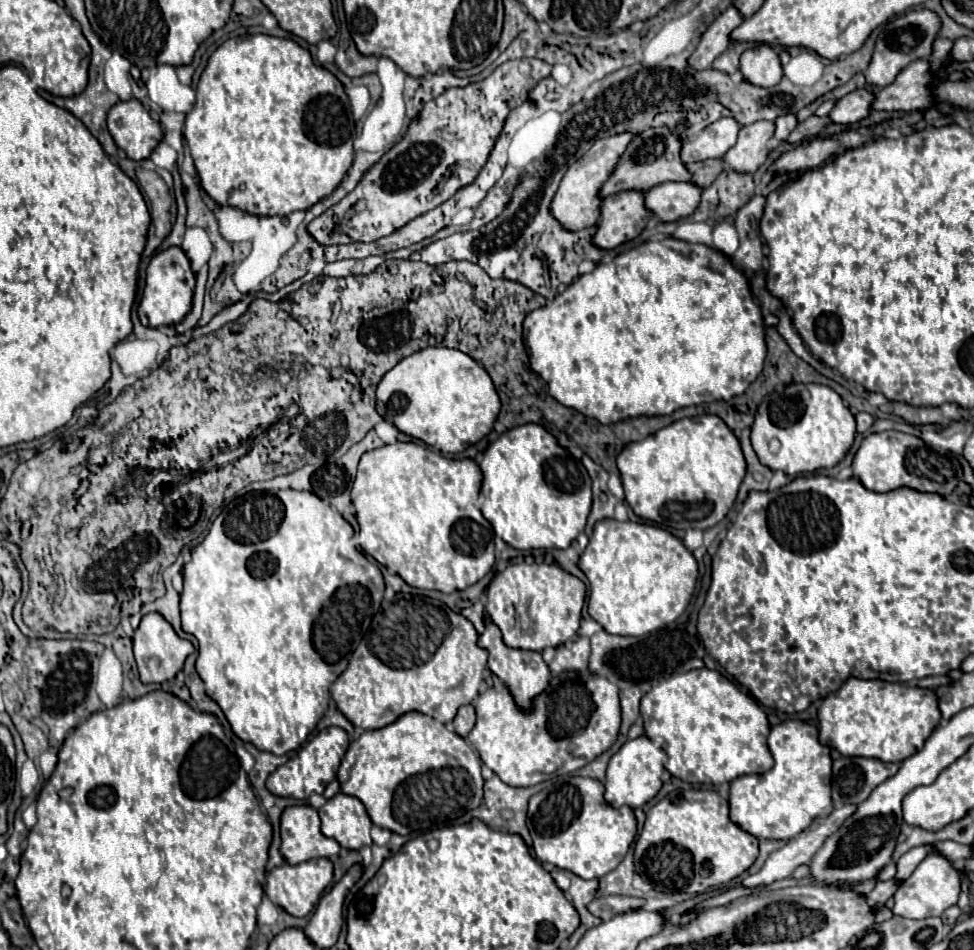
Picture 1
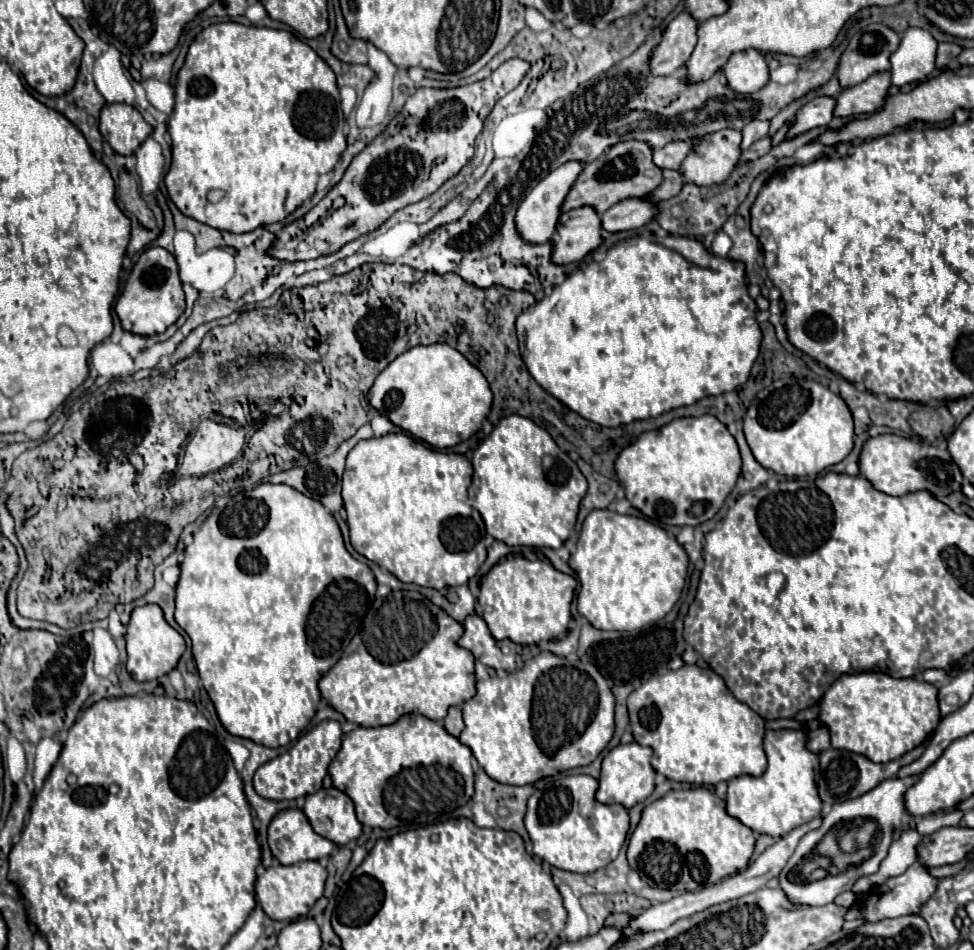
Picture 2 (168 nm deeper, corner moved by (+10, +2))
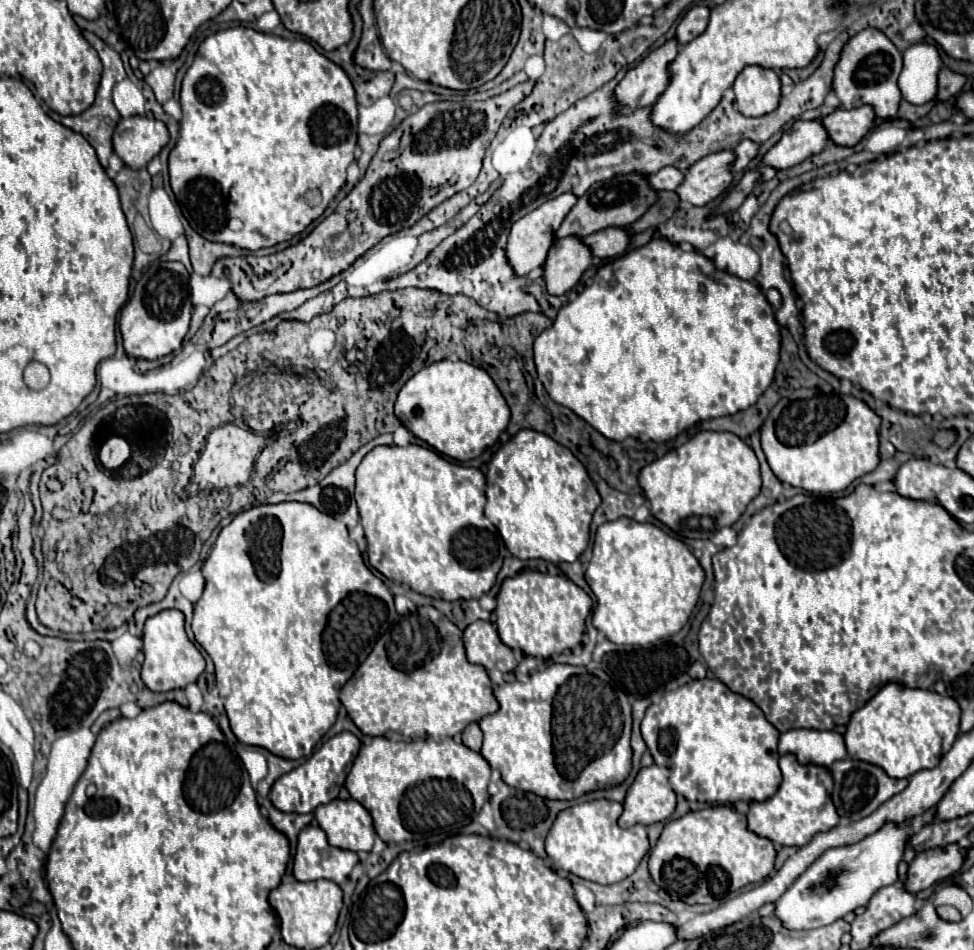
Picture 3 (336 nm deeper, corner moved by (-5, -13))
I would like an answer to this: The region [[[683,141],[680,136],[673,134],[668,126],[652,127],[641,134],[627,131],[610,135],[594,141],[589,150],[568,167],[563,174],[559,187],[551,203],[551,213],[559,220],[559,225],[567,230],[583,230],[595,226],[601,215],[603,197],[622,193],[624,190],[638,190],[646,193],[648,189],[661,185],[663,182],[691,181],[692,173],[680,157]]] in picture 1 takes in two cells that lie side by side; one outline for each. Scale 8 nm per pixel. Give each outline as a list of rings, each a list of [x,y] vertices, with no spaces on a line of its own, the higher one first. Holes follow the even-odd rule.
[[[668,126],[652,127],[641,134],[636,134],[619,158],[618,165],[615,166],[610,178],[603,183],[599,193],[602,197],[622,193],[624,190],[638,190],[646,193],[648,189],[663,182],[691,181],[692,173],[680,157],[682,146],[683,141],[680,136],[673,134]]]
[[[623,131],[594,141],[589,150],[568,167],[551,203],[551,213],[559,220],[559,225],[562,225],[563,229],[575,231],[597,225],[603,202],[599,190],[614,172],[619,158],[624,154],[634,136],[634,133]]]

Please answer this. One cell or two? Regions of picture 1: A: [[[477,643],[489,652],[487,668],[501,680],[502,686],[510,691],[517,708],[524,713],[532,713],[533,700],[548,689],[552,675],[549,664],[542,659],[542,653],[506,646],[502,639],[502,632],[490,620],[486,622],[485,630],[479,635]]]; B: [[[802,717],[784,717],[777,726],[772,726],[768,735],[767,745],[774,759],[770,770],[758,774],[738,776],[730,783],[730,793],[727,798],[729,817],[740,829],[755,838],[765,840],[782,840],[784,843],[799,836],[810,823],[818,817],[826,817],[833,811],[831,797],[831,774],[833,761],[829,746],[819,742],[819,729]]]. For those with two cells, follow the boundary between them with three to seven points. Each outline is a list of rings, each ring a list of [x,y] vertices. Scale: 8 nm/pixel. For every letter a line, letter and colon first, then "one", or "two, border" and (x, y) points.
A: one
B: one

